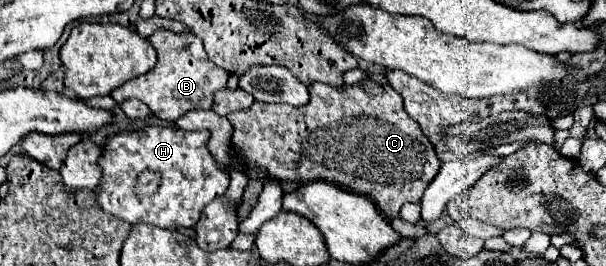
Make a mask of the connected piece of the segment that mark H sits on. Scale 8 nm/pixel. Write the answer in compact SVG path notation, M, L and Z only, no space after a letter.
M150 125L142 131L122 131L108 141L104 155L100 159L100 167L104 173L102 185L96 191L100 207L120 219L126 219L130 225L140 221L158 225L162 229L180 229L180 227L196 227L202 209L222 197L228 189L230 177L218 169L214 157L206 149L208 131L182 131L178 127L158 127Z

